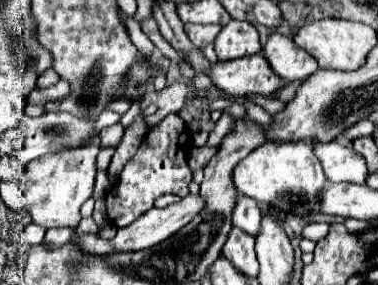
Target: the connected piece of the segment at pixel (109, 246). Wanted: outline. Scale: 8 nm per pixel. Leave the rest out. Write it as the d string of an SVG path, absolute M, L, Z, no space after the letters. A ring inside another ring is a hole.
M197 193L197 195L185 195L179 203L173 203L173 205L169 205L169 207L165 207L165 209L157 209L157 207L153 207L151 211L147 211L141 219L137 219L137 223L131 223L129 227L123 227L123 229L119 229L117 231L117 235L115 235L115 239L111 239L111 241L103 241L103 239L99 235L85 235L85 237L79 237L77 239L77 243L79 243L79 247L83 249L83 251L87 251L87 253L101 253L101 255L109 255L109 253L113 253L113 251L137 251L137 249L149 249L149 247L153 247L153 245L159 245L161 241L165 241L165 239L169 239L171 235L175 235L181 227L185 227L187 223L191 223L193 221L193 217L201 211L201 209L205 209L205 199Z

